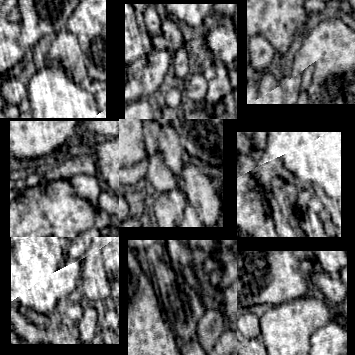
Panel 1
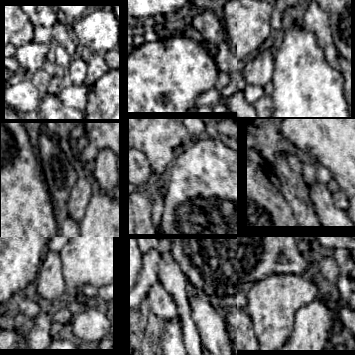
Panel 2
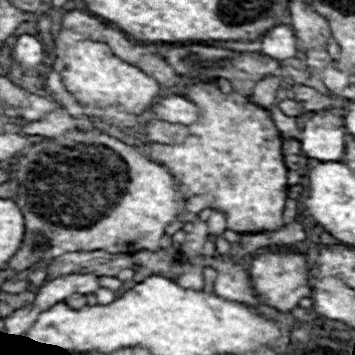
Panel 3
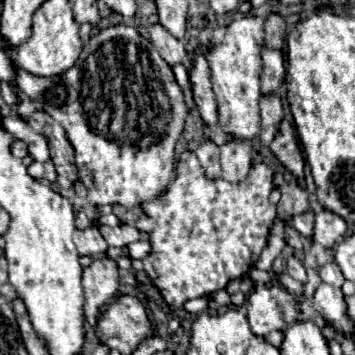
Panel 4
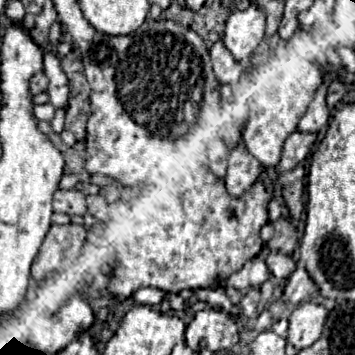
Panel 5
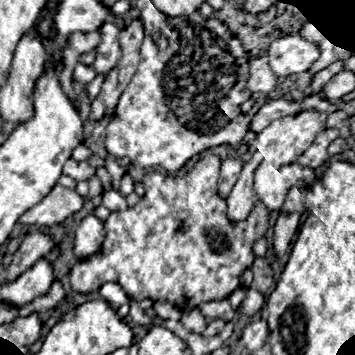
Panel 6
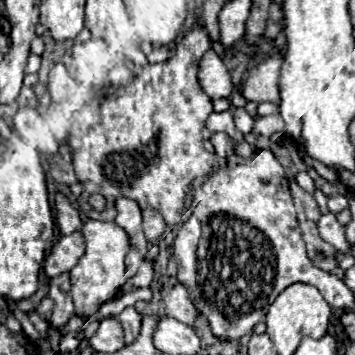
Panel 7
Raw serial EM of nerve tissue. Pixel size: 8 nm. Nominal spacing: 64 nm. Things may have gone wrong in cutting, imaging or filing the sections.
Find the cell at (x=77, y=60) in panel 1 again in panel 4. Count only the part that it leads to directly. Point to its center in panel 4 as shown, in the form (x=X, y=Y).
(x=34, y=346)

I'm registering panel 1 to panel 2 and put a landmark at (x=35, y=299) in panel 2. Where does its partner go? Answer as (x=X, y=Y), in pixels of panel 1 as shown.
(x=78, y=304)

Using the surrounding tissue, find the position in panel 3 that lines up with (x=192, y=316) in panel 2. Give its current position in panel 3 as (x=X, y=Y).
(x=17, y=135)

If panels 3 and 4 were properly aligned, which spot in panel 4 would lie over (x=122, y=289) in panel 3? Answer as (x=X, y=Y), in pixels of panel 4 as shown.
(x=49, y=183)

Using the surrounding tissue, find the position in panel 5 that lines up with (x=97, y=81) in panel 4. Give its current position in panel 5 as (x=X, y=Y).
(x=142, y=63)

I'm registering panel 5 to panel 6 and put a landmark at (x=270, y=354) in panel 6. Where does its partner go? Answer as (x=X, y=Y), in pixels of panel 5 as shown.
(x=319, y=299)

